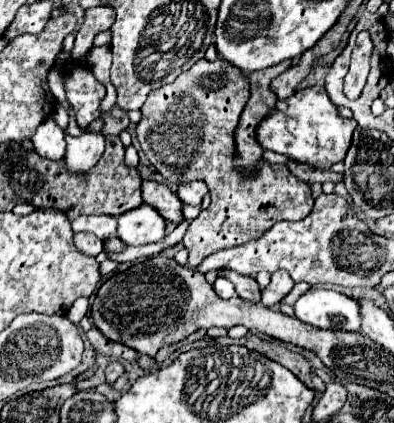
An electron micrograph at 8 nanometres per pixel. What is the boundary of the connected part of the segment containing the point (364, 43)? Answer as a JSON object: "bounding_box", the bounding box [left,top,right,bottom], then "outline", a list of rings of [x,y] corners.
{"bounding_box":[344,32,373,98],"outline":[[[368,32],[358,34],[356,48],[352,50],[352,64],[350,72],[344,80],[344,94],[348,98],[358,98],[370,72],[370,59],[373,51],[373,42]]]}

